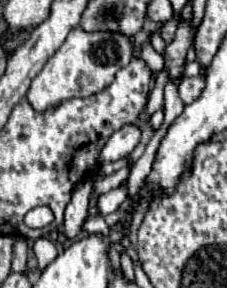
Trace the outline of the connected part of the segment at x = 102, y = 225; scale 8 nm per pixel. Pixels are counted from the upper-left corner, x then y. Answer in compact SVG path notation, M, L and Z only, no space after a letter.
M92 216L92 218L88 218L86 222L84 222L84 230L88 232L88 234L108 234L108 224L104 222L104 218L102 216Z

